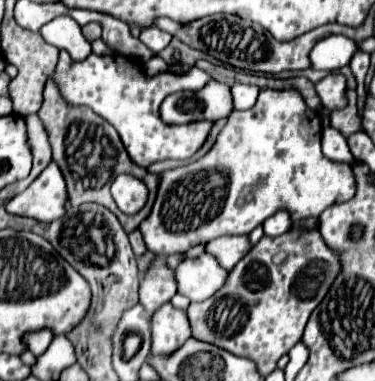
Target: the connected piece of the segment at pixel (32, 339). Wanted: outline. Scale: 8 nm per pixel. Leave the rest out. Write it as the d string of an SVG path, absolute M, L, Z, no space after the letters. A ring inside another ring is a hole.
M34 330L32 334L26 334L28 350L30 350L34 356L40 356L40 354L48 348L52 336L54 336L52 330Z

